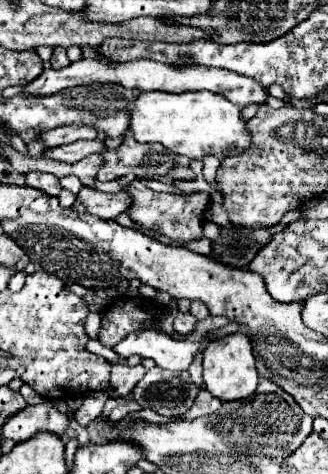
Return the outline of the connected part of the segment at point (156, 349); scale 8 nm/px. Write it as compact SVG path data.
M138 330L128 334L114 352L128 358L138 354L142 358L152 358L160 368L182 372L188 370L196 352L204 350L208 342L186 342L186 340L172 340L168 334L156 330Z

